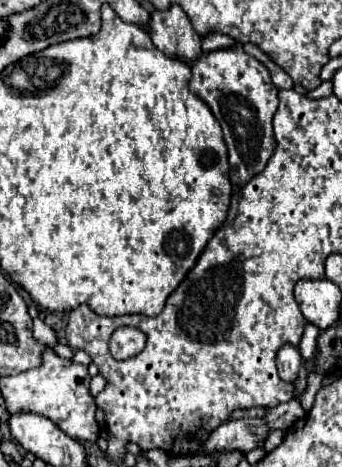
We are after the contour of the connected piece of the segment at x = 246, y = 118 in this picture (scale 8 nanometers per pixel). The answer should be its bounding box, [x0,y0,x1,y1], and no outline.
[189,42,279,186]

